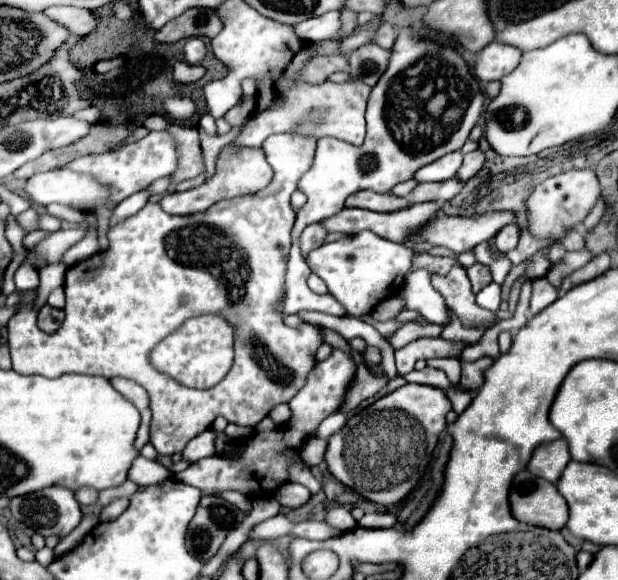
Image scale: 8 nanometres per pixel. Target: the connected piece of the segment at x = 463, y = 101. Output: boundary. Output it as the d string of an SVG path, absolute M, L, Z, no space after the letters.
M403 28L399 32L391 50L389 68L369 94L367 138L363 146L353 146L335 138L321 138L317 142L315 164L299 182L299 190L307 196L307 202L299 208L293 226L293 248L287 264L287 298L283 314L297 314L303 310L333 316L347 314L333 296L319 296L307 286L311 270L299 248L303 228L337 214L347 196L359 190L389 192L395 184L411 180L419 168L453 150L459 150L477 124L483 102L485 96L481 84L459 50L443 48L433 40L421 38L411 28Z

